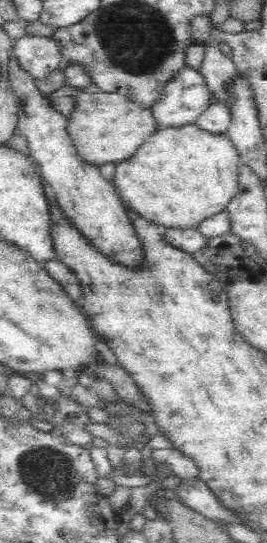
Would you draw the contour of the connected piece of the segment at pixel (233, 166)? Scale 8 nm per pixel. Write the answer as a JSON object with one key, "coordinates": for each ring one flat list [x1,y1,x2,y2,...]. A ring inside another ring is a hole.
{"coordinates":[[196,122,162,126,143,142,131,159,116,165,114,188,128,209,147,221,159,226,195,228,205,218,223,212,225,206,235,197,240,164,239,152,226,133,214,134,205,131]]}

